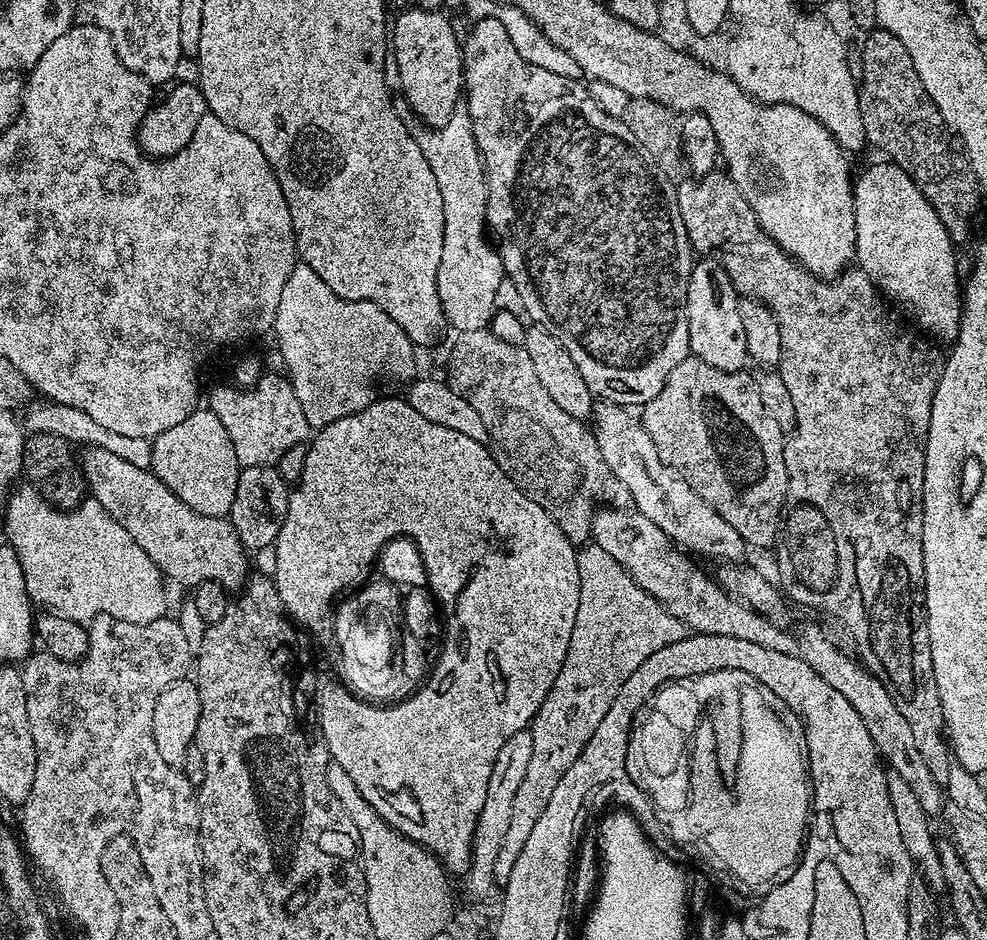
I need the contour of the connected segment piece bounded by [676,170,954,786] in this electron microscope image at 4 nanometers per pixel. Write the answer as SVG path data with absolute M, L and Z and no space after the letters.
M717 170L699 178L685 178L676 184L678 210L682 214L682 226L686 226L688 240L692 244L693 253L697 257L718 260L726 270L730 282L736 287L741 297L760 300L774 314L778 322L778 330L782 334L782 354L778 371L782 382L786 382L786 390L790 390L790 398L794 402L796 428L787 437L784 445L784 461L786 462L786 494L784 510L780 514L780 531L774 545L776 552L776 568L780 571L779 587L783 595L793 604L805 604L808 608L821 608L828 616L833 616L846 631L852 635L856 643L855 655L859 657L865 668L886 686L890 698L894 698L894 706L902 710L902 718L910 722L910 730L914 734L914 742L922 753L930 774L941 786L947 785L950 770L954 763L948 737L944 731L944 715L942 714L942 698L938 698L938 686L934 682L934 662L930 658L930 638L928 637L928 615L924 612L924 555L922 554L922 530L924 529L924 444L928 440L930 426L930 410L932 395L940 381L942 352L935 348L923 335L915 336L904 328L899 328L888 317L884 309L885 301L878 291L875 282L859 267L845 270L835 278L821 278L808 272L794 257L783 252L772 238L765 234L754 210L750 210L750 202L742 198L742 190L728 176L727 171Z

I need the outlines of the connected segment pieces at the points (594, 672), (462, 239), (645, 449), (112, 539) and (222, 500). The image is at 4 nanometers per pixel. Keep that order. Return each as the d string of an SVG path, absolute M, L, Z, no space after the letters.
M589 542L578 552L578 578L580 579L580 597L578 598L578 618L574 618L574 634L570 634L570 650L566 650L566 662L550 686L550 694L536 711L530 731L534 738L534 750L531 751L530 766L526 766L526 778L514 794L514 806L510 817L510 827L506 839L502 842L502 851L498 854L498 863L494 865L497 881L507 882L526 838L534 830L558 778L574 766L582 754L586 742L598 722L606 718L606 710L614 706L614 698L622 690L629 672L633 672L650 654L658 654L662 646L670 646L683 640L686 635L684 623L674 614L670 614L658 601L639 588L595 542Z
M393 93L391 105L402 126L407 128L418 146L422 146L422 154L426 154L426 162L430 162L430 170L434 170L434 179L442 190L444 237L442 262L438 262L438 298L442 302L445 321L451 327L453 324L457 333L488 328L496 312L494 294L506 277L499 251L484 241L488 219L488 179L478 142L471 134L472 120L467 111L458 110L452 116L451 136L448 130L437 130L421 123L403 93Z
M597 403L594 408L594 435L606 466L610 466L610 470L614 470L614 478L626 486L635 511L646 514L646 518L650 518L650 522L654 522L654 526L658 526L658 530L667 534L669 540L685 553L709 556L715 562L743 561L746 545L742 534L738 534L738 530L734 530L734 526L714 510L714 506L698 498L685 480L672 469L665 468L658 446L654 446L654 438L646 434L641 417L631 416L628 412L631 411L619 404Z
M24 482L13 487L2 516L8 519L7 543L22 562L33 605L41 604L41 609L83 625L102 614L145 624L167 613L165 577L150 562L146 550L106 514L97 500L85 498L76 508L61 510L47 504L33 485Z
M211 411L192 412L186 422L178 422L178 426L158 434L152 441L150 470L171 492L178 494L190 510L207 516L227 517L231 513L241 466L230 434Z

